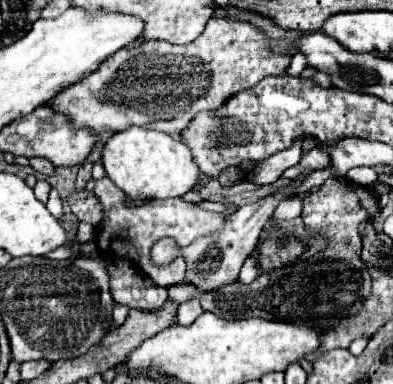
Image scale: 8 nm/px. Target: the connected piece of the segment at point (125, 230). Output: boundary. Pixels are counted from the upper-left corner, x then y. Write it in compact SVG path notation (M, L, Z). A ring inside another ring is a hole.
M107 177L97 181L93 193L101 201L103 213L105 213L103 223L97 227L99 229L99 233L97 233L99 249L109 255L123 255L123 257L131 259L133 263L137 263L137 267L147 277L153 279L153 283L163 285L163 287L185 281L185 259L177 257L169 265L159 267L151 261L151 247L163 237L175 239L177 247L187 247L193 239L207 235L209 231L215 231L217 227L221 227L221 223L225 223L225 219L221 215L217 215L213 211L203 211L183 199L165 199L165 201L151 201L145 205L127 205L125 193L121 189L117 189L117 185L113 181L109 181Z

